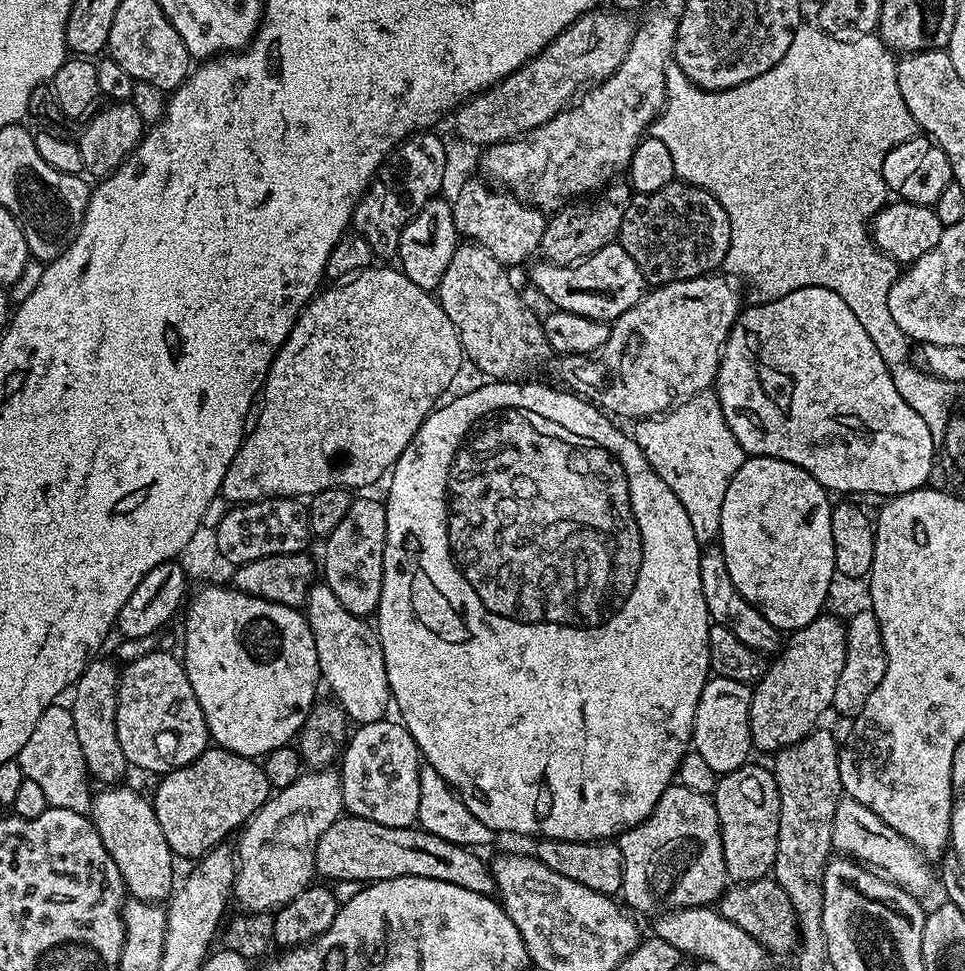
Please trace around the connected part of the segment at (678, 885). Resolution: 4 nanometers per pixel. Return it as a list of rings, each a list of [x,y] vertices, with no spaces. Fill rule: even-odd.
[[[678,782],[669,784],[662,798],[658,798],[654,810],[641,824],[620,833],[618,843],[622,850],[620,892],[624,896],[623,903],[628,903],[627,907],[633,913],[645,912],[649,918],[655,918],[662,912],[712,906],[723,896],[724,889],[729,887],[722,834],[713,801],[702,794],[694,794],[694,790],[686,790],[686,786]]]

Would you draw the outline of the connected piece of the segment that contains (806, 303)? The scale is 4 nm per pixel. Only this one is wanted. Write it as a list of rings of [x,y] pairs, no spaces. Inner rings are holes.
[[[810,286],[802,290],[794,290],[777,300],[765,304],[752,304],[741,311],[734,322],[730,334],[724,343],[724,352],[720,355],[720,365],[716,371],[714,385],[716,396],[721,402],[722,414],[748,456],[769,456],[790,462],[802,470],[809,472],[829,493],[835,492],[877,492],[880,498],[901,496],[925,487],[932,476],[932,463],[936,460],[938,441],[930,434],[926,422],[922,422],[919,414],[914,414],[910,406],[906,406],[906,398],[898,394],[898,386],[894,386],[892,372],[888,364],[878,354],[878,346],[870,342],[870,334],[866,334],[862,322],[854,318],[854,310],[834,294],[834,290],[826,290],[818,286]]]

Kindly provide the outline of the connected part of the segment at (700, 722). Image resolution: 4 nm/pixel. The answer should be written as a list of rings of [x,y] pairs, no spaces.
[[[713,675],[698,698],[698,710],[694,714],[691,747],[718,774],[738,770],[747,765],[748,755],[754,752],[750,734],[750,702],[752,688],[733,679]]]

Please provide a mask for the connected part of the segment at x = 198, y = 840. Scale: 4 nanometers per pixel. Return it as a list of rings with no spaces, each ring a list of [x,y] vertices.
[[[209,746],[203,754],[194,758],[194,762],[176,768],[173,772],[163,773],[159,780],[156,796],[151,797],[152,809],[156,811],[158,826],[162,826],[162,834],[166,834],[166,842],[176,858],[199,858],[206,855],[210,849],[225,843],[232,831],[235,833],[243,829],[248,819],[268,801],[270,795],[266,774],[255,759],[239,756],[219,746]]]

